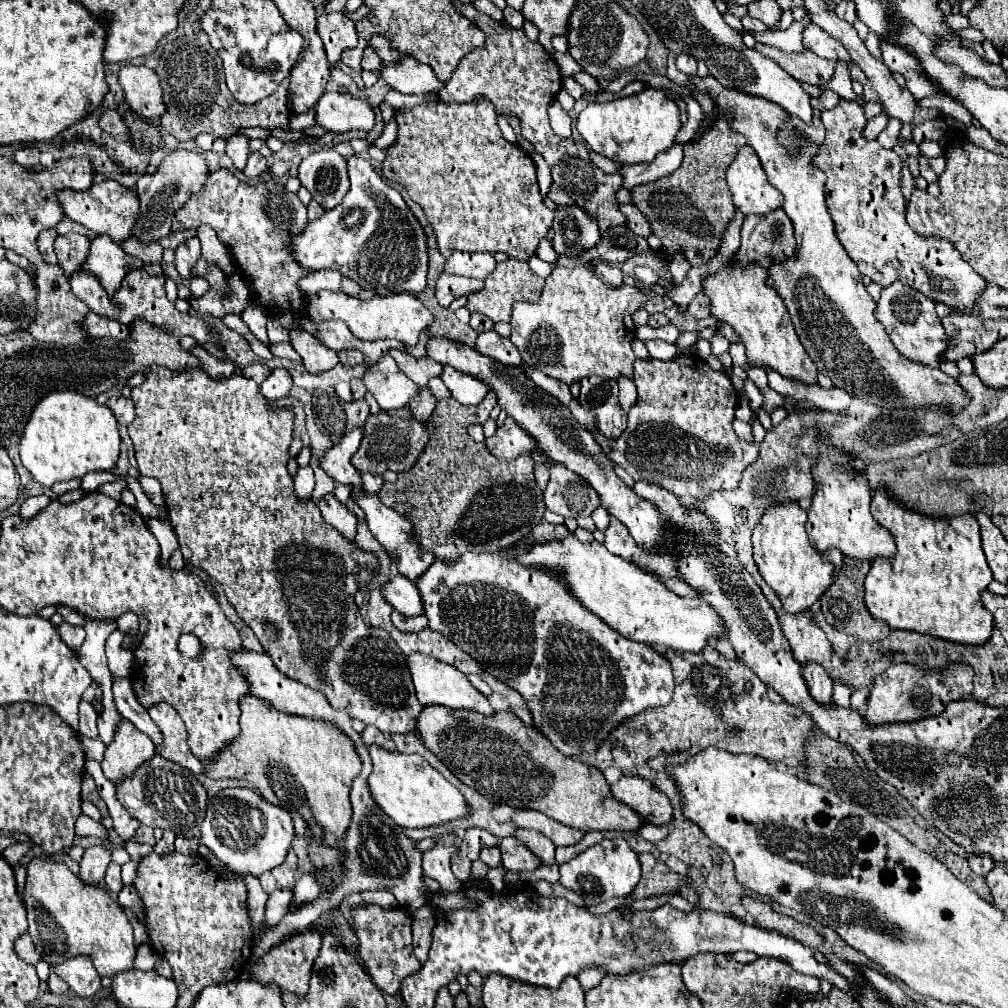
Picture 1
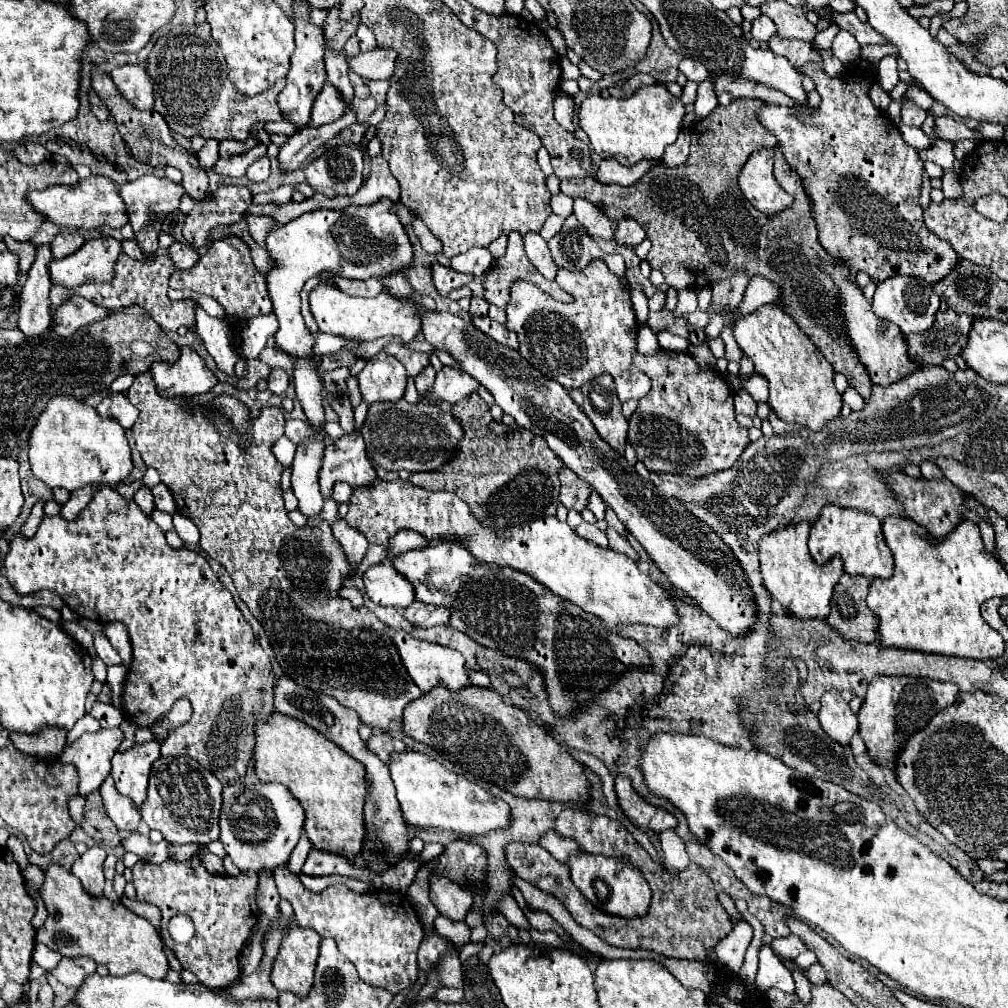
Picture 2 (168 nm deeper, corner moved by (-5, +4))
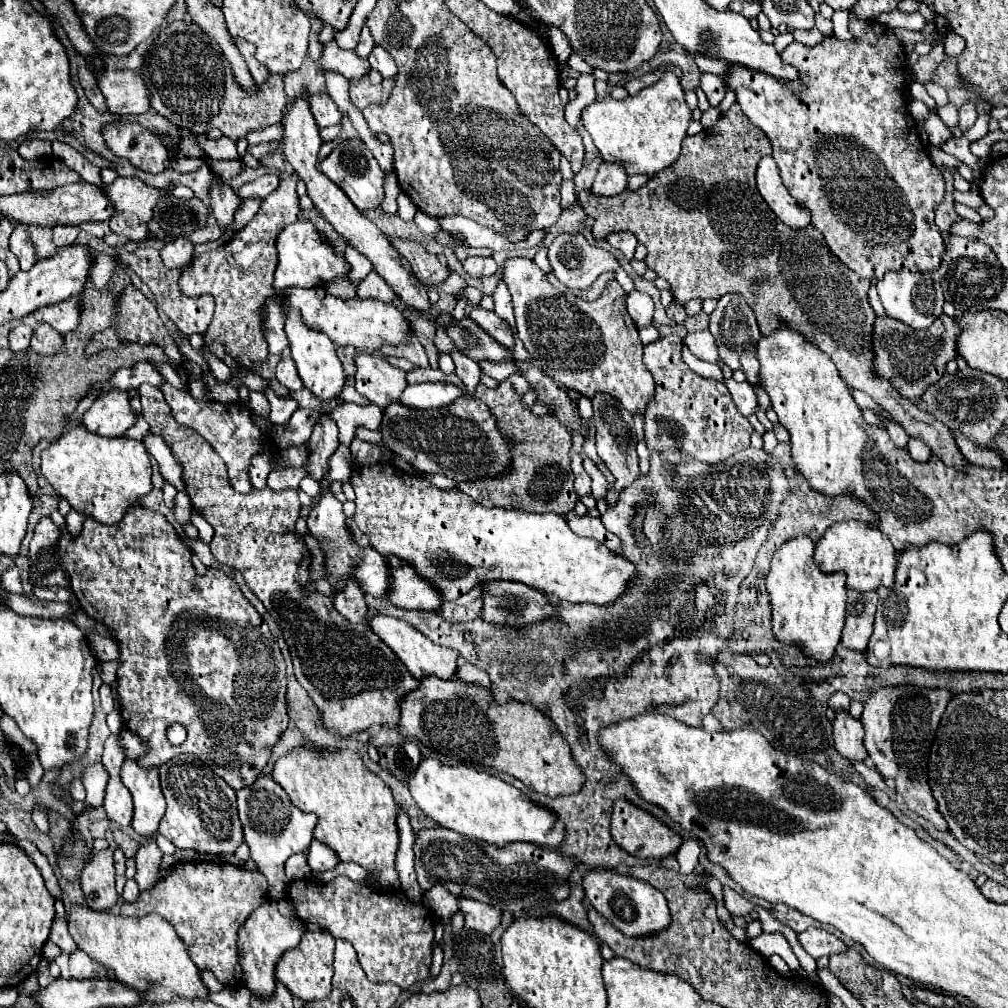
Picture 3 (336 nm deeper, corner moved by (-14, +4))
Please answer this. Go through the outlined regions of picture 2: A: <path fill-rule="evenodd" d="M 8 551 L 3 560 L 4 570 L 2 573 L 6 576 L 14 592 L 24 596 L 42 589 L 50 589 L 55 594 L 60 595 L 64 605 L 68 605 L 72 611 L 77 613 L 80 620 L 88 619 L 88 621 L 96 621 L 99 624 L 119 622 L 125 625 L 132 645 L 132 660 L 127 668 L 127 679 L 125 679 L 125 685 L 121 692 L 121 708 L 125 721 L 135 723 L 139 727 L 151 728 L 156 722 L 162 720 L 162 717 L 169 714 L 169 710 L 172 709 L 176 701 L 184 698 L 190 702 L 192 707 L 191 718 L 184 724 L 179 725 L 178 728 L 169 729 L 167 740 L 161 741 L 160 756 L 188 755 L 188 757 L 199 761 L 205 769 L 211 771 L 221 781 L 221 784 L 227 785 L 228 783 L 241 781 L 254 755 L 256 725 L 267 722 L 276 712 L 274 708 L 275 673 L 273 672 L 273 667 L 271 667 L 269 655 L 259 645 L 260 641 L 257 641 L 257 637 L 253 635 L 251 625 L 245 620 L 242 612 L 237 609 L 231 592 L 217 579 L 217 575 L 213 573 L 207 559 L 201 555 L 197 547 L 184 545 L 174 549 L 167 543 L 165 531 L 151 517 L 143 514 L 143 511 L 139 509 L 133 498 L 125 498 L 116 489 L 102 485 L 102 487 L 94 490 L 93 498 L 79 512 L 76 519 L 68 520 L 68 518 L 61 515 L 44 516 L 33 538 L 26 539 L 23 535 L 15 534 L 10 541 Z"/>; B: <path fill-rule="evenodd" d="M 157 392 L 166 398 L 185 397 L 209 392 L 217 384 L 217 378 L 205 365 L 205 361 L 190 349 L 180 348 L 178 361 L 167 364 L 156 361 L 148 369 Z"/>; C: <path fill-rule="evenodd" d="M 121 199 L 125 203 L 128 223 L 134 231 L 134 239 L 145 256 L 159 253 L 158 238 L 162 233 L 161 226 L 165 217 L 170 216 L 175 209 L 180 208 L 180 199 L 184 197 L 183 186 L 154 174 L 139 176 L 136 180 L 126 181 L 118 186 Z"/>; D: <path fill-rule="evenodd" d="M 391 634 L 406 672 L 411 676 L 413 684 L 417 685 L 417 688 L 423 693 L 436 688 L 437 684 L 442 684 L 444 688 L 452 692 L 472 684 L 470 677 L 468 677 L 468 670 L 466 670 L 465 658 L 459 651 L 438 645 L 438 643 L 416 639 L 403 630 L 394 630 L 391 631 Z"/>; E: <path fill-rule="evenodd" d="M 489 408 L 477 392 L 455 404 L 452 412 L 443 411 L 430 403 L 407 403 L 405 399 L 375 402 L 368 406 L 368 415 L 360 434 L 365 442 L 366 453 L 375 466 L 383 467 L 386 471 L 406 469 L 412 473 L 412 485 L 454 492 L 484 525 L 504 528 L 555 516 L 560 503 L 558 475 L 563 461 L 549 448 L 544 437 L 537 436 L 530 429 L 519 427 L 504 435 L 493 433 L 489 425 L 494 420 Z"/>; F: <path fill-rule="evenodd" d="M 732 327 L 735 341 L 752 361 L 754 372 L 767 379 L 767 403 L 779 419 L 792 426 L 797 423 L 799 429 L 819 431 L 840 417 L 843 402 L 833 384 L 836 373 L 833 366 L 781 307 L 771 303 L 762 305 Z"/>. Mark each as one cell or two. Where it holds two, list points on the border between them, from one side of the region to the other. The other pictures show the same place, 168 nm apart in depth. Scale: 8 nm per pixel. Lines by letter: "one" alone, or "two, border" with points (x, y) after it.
A: one
B: one
C: one
D: one
E: two, border (452, 411), (452, 414), (461, 423), (464, 431), (455, 455), (436, 470), (412, 473)
F: one

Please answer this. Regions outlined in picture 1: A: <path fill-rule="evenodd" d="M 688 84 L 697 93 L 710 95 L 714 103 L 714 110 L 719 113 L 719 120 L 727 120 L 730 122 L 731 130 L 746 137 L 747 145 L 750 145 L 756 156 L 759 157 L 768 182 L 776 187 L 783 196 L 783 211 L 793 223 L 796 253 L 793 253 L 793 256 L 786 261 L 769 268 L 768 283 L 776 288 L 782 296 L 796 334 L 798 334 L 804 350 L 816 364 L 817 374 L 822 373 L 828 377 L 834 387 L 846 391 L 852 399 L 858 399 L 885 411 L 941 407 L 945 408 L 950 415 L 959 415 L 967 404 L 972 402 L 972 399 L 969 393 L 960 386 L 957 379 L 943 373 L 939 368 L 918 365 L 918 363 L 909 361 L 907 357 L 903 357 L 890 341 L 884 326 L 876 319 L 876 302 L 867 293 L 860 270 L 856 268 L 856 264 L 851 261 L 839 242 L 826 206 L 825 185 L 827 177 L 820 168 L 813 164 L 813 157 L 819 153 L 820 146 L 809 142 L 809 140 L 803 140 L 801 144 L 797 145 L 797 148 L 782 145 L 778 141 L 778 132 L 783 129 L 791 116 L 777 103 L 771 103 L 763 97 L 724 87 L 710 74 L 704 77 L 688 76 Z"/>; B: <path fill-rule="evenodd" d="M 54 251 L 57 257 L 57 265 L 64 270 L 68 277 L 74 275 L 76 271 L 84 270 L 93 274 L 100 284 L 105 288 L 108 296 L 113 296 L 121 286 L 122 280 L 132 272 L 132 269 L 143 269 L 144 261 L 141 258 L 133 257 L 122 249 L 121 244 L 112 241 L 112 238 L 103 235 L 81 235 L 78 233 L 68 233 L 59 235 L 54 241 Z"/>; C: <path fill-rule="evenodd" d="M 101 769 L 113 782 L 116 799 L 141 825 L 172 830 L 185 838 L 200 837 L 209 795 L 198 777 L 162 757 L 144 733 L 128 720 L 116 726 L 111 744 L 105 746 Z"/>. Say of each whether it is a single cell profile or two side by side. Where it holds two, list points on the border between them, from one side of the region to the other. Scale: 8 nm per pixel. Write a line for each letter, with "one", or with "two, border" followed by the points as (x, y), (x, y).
A: one
B: two, border (91, 237), (87, 257), (81, 265), (81, 269)
C: two, border (157, 753), (141, 763), (130, 775), (124, 776), (117, 782), (113, 782)

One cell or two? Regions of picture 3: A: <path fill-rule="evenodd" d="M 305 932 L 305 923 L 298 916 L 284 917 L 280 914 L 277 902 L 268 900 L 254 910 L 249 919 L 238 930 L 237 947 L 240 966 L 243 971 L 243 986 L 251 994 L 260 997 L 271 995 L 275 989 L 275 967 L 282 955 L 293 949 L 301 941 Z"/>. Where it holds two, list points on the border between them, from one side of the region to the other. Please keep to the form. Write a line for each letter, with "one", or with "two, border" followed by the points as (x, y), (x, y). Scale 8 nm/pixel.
A: one

